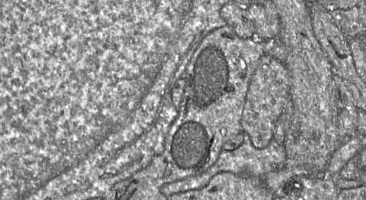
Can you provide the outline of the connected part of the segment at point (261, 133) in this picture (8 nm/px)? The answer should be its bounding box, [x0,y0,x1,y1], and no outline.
[241,54,290,149]

